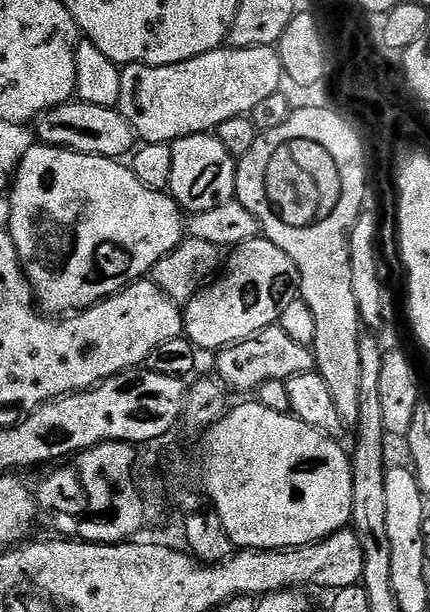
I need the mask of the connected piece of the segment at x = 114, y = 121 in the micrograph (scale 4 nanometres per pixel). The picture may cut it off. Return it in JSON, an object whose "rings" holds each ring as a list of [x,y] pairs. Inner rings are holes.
{"rings":[[[81,102],[62,104],[58,108],[49,108],[36,121],[37,139],[53,148],[71,148],[74,152],[83,152],[89,156],[109,156],[126,158],[136,147],[134,127],[124,118],[117,108],[92,106]]]}

